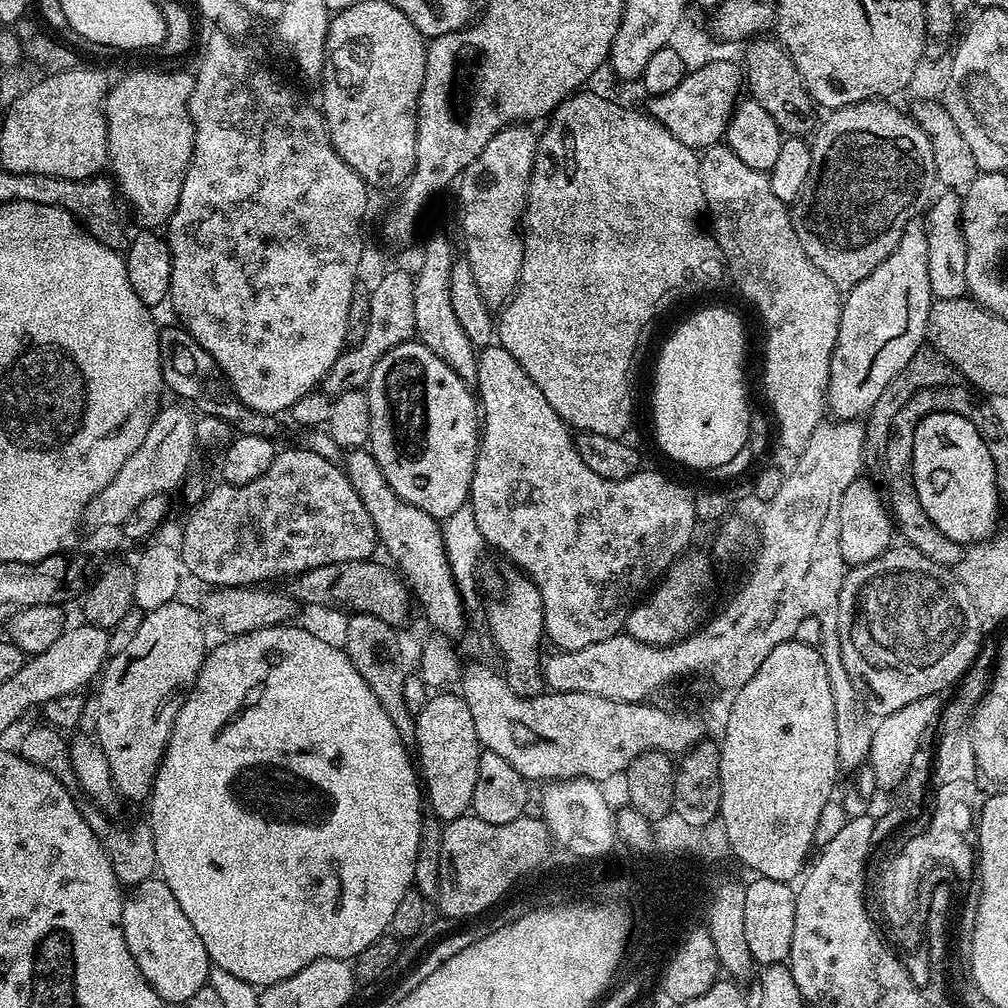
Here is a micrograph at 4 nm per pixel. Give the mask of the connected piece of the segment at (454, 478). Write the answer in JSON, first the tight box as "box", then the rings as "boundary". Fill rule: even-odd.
{"box":[366,342,482,522],"boundary":[[[409,342],[394,346],[379,360],[368,379],[366,391],[370,402],[370,451],[392,489],[406,502],[418,506],[418,510],[426,510],[426,514],[441,522],[467,505],[482,427],[473,389],[426,345]]]}

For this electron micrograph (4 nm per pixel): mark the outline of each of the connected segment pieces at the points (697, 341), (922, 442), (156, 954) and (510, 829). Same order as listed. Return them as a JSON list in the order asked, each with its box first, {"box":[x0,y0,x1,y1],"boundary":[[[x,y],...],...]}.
[{"box":[651,308,753,470],"boundary":[[[704,308],[693,316],[688,316],[672,332],[672,337],[660,348],[660,357],[654,361],[654,379],[652,382],[651,423],[656,423],[656,440],[660,448],[672,460],[685,464],[688,468],[707,468],[713,470],[730,461],[734,455],[748,445],[749,433],[753,431],[752,412],[748,409],[748,388],[744,385],[744,324],[728,308]]]},{"box":[912,412,1002,542],"boundary":[[[935,412],[922,418],[914,434],[912,477],[922,510],[953,542],[977,539],[990,527],[990,517],[996,516],[996,508],[1002,504],[988,443],[974,422],[953,412]]]},{"box":[122,878,210,1006],"boundary":[[[159,878],[147,880],[135,885],[127,893],[122,910],[122,930],[126,938],[126,946],[134,962],[138,962],[138,970],[142,970],[146,982],[150,982],[154,991],[167,1003],[178,1003],[183,1006],[190,998],[194,998],[194,994],[198,994],[200,988],[209,983],[210,961],[206,954],[206,946],[202,946],[202,938],[198,938],[198,930],[190,926],[190,918],[182,914],[182,906],[178,906],[178,898],[170,894],[170,886],[166,886],[163,880]]]},{"box":[438,814,553,916],"boundary":[[[465,814],[457,820],[447,821],[443,825],[441,872],[438,901],[440,908],[448,916],[476,916],[487,910],[491,904],[496,904],[512,888],[512,883],[519,876],[527,874],[531,868],[536,868],[548,856],[552,848],[553,833],[549,832],[543,819],[536,820],[531,814],[519,816],[514,822],[491,824],[482,822],[482,818]]]}]

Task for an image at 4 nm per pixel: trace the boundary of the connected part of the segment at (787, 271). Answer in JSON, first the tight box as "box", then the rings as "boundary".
{"box":[699,142,841,454],"boundary":[[[724,142],[715,144],[712,148],[703,149],[699,153],[699,158],[706,216],[707,219],[708,216],[712,219],[710,231],[724,255],[727,275],[730,277],[730,280],[732,276],[737,290],[760,311],[760,316],[764,319],[764,392],[768,395],[768,404],[772,407],[773,414],[776,415],[777,426],[780,427],[780,444],[786,451],[792,452],[791,454],[799,454],[802,450],[806,450],[806,446],[810,442],[810,434],[814,434],[814,430],[822,423],[826,416],[830,362],[832,361],[832,351],[836,345],[838,326],[840,325],[841,289],[836,288],[834,282],[830,282],[830,278],[826,278],[826,274],[819,272],[814,266],[814,262],[810,262],[810,258],[806,258],[806,254],[802,250],[802,242],[798,242],[798,234],[792,225],[792,213],[789,205],[780,201],[774,195],[774,190],[770,190],[767,172],[759,172],[750,166],[746,166],[746,162],[742,162],[742,158],[738,158],[738,154],[734,154],[734,150],[730,150],[727,143]]]}

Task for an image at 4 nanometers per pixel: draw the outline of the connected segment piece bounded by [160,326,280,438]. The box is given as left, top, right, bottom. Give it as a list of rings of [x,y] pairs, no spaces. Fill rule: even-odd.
[[[187,327],[160,328],[160,361],[164,387],[169,393],[181,396],[197,413],[222,419],[239,435],[258,434],[276,438],[280,432],[280,424],[275,415],[247,408],[236,396],[231,382],[224,377],[224,372],[218,362],[189,334]],[[199,411],[199,412],[198,412]],[[236,427],[236,428],[235,428]]]

